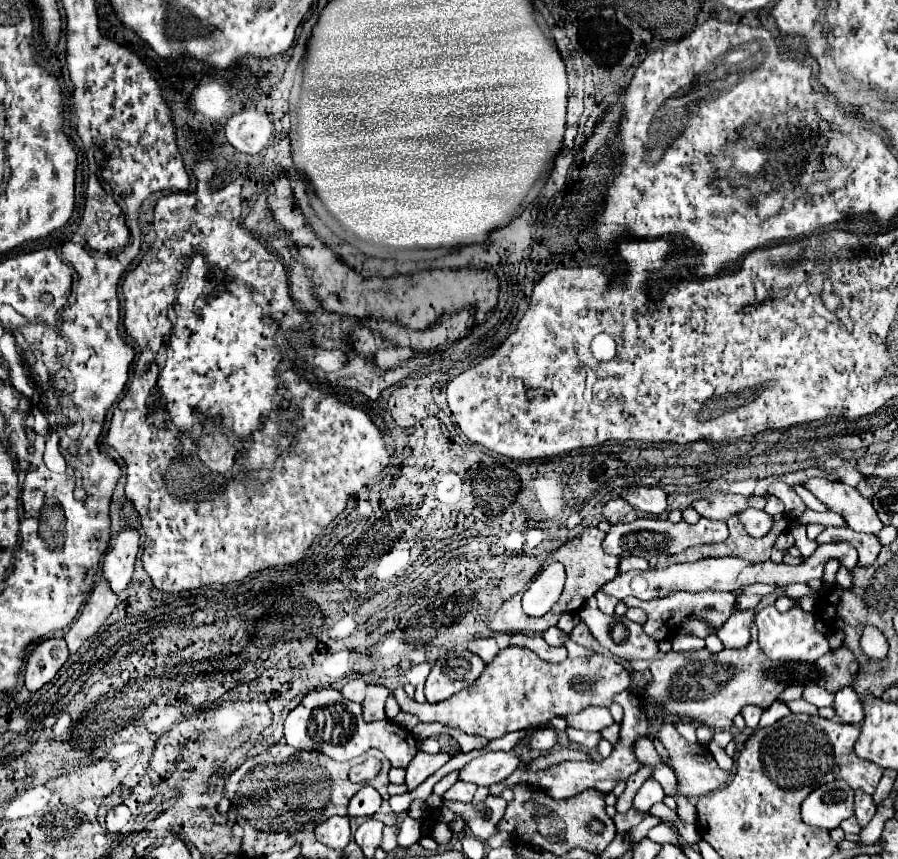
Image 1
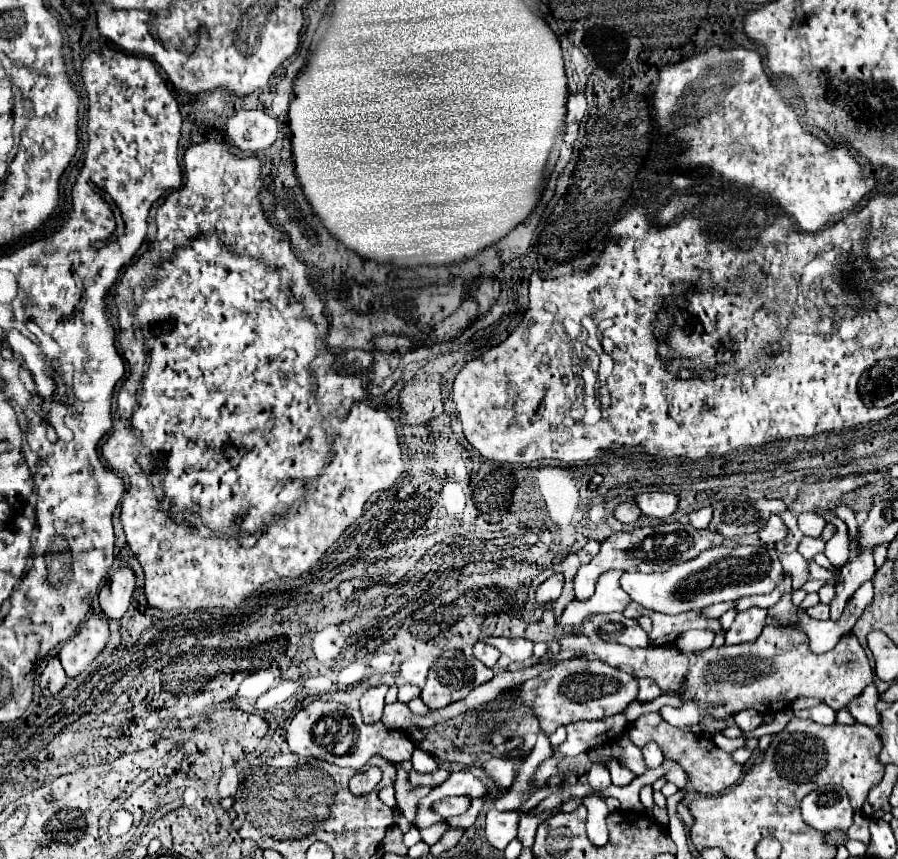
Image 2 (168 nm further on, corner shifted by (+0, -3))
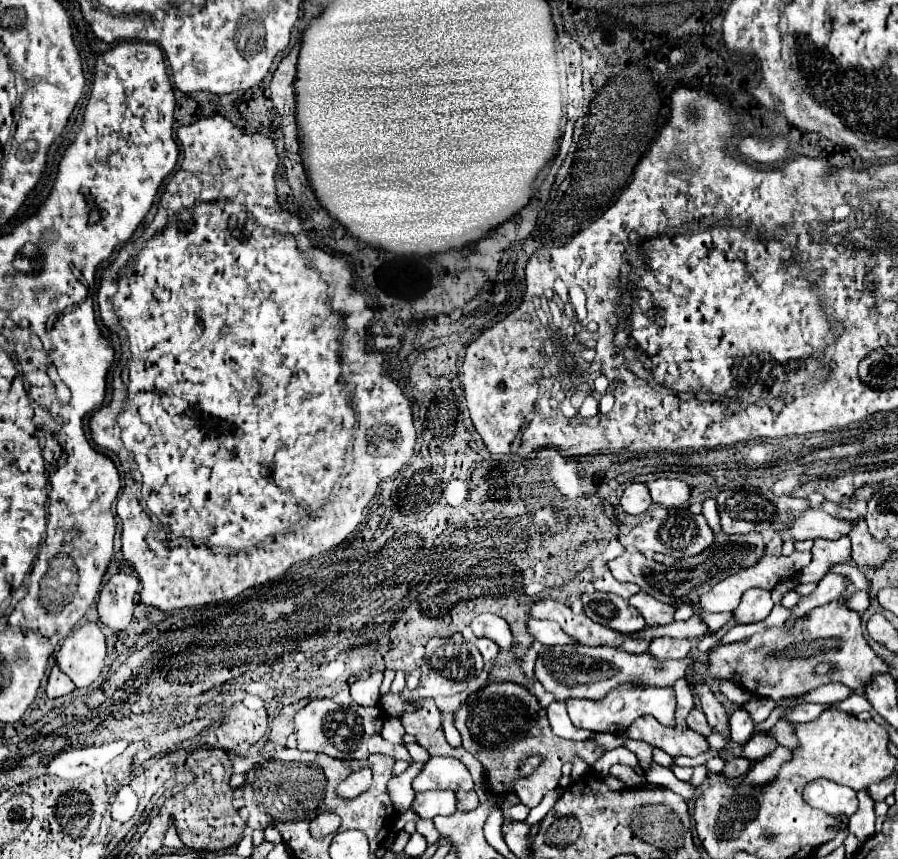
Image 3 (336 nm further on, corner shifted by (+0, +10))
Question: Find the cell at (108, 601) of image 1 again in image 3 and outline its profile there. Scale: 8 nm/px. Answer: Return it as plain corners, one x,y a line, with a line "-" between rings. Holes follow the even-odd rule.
85,622
61,642
55,660
61,672
73,680
75,688
83,690
99,678
105,654
105,636
99,624

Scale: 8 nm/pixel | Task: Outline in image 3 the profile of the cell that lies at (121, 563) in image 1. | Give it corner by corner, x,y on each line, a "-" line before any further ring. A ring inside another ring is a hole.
117,572
101,586
97,612
99,622
111,628
111,632
123,632
133,620
133,598
139,590
139,580
131,574

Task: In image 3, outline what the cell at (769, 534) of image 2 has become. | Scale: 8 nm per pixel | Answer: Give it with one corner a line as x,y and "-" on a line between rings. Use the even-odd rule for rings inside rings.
807,510
799,518
793,520
793,524
787,528
787,532
795,540
837,540
841,536
847,536
849,530
853,530
851,520
843,520
839,516
831,516
825,510

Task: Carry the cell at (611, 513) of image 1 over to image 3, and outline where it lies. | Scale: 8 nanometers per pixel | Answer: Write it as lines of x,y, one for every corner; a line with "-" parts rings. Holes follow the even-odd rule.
633,482
625,488
623,496
621,496
621,506
627,514
643,514
645,510
649,510
653,504
653,500
649,498
649,490
647,490
647,484
639,484
639,482

